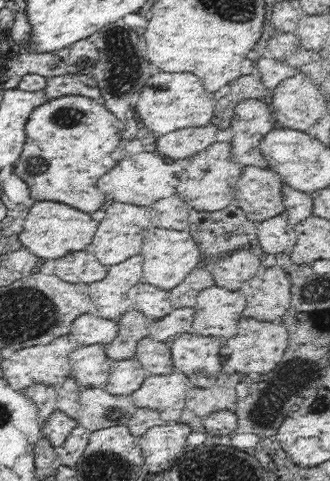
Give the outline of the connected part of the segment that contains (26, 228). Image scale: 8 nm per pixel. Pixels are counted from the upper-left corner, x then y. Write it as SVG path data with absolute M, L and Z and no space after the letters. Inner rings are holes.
M36 202L23 215L25 223L20 232L20 246L28 248L39 259L56 261L73 252L90 249L91 240L96 234L98 222L90 214L60 202Z

